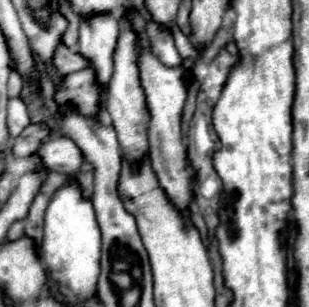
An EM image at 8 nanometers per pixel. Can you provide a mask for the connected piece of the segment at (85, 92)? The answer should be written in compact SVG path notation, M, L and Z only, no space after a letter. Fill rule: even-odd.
M86 68L66 76L66 82L62 82L62 90L56 90L56 104L60 112L64 112L66 104L70 102L76 110L82 110L82 114L100 114L104 94L106 88L98 84L94 68Z

